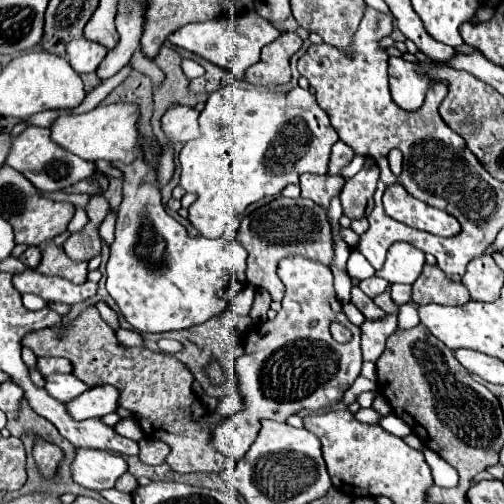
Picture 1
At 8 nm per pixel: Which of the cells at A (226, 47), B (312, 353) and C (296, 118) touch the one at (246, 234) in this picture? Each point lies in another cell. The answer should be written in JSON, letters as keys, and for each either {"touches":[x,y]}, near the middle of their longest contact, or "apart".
{"A":"apart","B":{"touches":[293,255]},"C":{"touches":[272,197]}}

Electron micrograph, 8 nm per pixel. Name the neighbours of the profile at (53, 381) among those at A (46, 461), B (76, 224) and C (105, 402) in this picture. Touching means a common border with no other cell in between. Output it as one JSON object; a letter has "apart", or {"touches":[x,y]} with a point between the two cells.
{"A":"apart","B":"apart","C":{"touches":[76,396]}}

